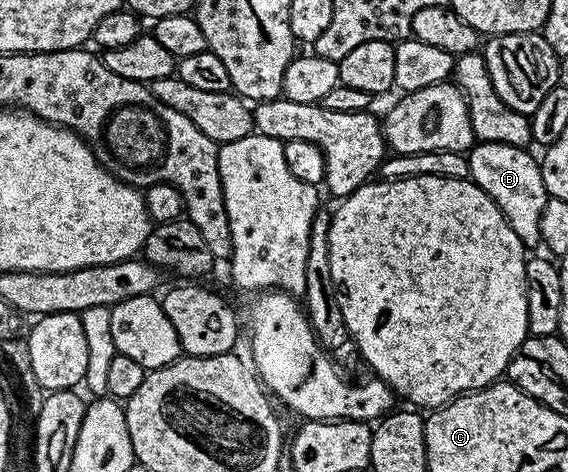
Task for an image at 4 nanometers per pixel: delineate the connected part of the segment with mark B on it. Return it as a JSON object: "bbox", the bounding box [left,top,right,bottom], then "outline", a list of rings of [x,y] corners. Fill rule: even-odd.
{"bbox":[469,142,548,246],"outline":[[[478,142],[469,151],[470,177],[486,195],[500,208],[508,220],[512,232],[520,236],[523,246],[542,246],[540,218],[544,216],[544,204],[548,197],[544,188],[542,167],[537,157],[530,155],[529,149],[503,142]]]}

